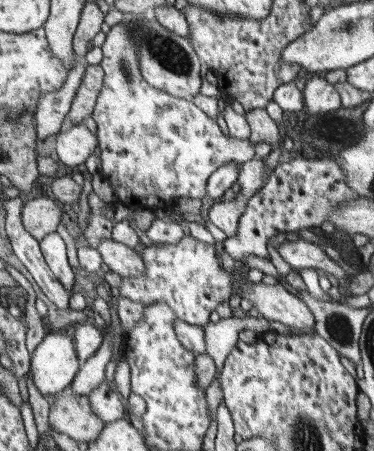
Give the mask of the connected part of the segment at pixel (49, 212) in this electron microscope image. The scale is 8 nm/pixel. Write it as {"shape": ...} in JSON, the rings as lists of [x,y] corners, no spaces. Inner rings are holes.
{"shape":[[[47,196],[25,202],[22,212],[24,228],[39,241],[51,232],[56,232],[62,220],[62,210],[54,199]]]}

